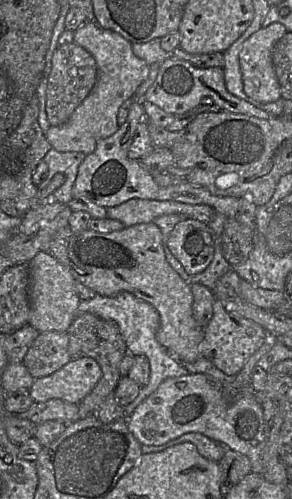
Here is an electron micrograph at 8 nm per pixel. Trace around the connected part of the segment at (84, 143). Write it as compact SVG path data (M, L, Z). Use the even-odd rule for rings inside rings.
M86 21L75 30L73 43L83 47L95 59L97 82L68 121L60 126L50 126L45 137L51 147L59 152L81 152L88 155L96 150L101 140L118 130L119 108L123 102L135 97L139 86L147 79L150 67L133 53L133 43L114 31L100 27L95 21Z

